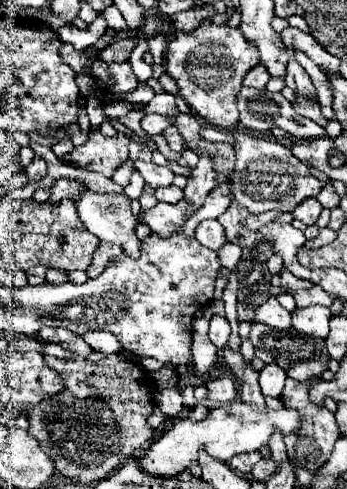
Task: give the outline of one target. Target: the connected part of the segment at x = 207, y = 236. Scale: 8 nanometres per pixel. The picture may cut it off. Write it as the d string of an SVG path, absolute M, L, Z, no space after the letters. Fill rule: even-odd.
M204 220L196 228L196 240L210 250L220 250L226 244L226 234L218 220Z

